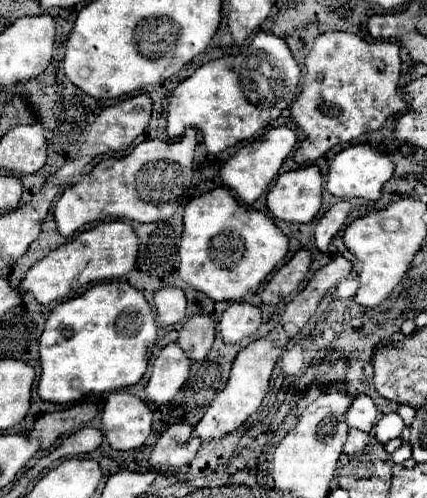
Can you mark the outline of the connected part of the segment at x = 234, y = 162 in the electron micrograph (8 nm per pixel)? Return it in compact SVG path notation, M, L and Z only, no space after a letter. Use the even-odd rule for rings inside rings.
M287 126L271 128L263 140L245 144L231 160L227 160L225 166L221 168L219 176L221 176L223 184L227 188L231 188L245 204L253 204L267 190L271 180L277 176L283 160L291 154L295 144L297 144L297 134L291 128L287 128Z

